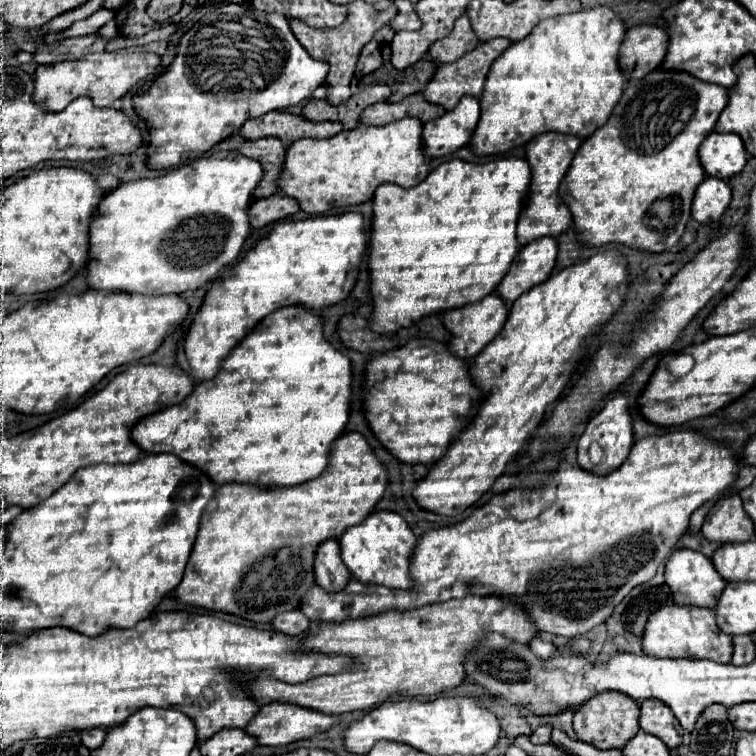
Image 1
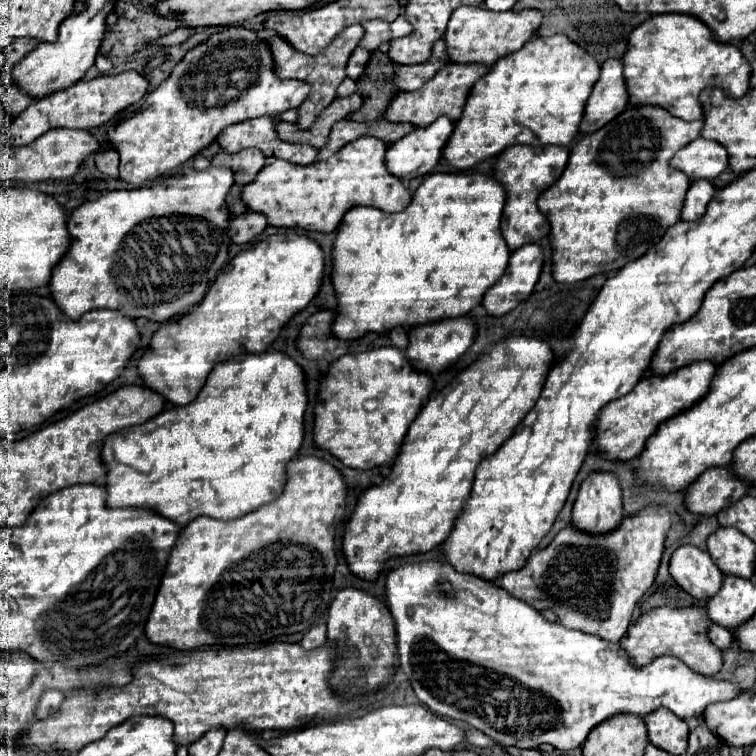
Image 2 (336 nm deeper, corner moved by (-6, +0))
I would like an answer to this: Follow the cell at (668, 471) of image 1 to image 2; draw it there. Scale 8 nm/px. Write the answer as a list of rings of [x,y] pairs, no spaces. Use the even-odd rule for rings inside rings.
[[[649,506],[639,514],[625,518],[615,532],[603,536],[583,534],[573,526],[567,526],[555,536],[555,540],[547,548],[533,550],[527,560],[527,566],[523,566],[517,572],[507,572],[495,584],[505,588],[515,598],[525,600],[537,610],[551,608],[559,616],[559,624],[563,624],[565,628],[593,634],[603,640],[619,642],[627,632],[635,604],[651,588],[655,580],[669,526],[671,526],[671,516],[665,506]]]

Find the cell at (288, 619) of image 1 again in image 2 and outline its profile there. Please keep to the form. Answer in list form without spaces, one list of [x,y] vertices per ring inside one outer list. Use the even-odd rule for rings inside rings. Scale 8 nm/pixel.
[[[319,624],[319,626],[315,626],[315,628],[311,628],[305,636],[303,636],[303,640],[301,640],[301,646],[303,648],[307,648],[307,650],[315,650],[315,648],[319,648],[323,642],[327,642],[327,634],[325,634],[325,624]]]

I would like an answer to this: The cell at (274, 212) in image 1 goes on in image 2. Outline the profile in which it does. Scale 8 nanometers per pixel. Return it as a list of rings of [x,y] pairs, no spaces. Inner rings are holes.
[[[245,212],[243,216],[231,218],[229,222],[229,236],[231,242],[235,244],[245,244],[249,240],[253,240],[255,236],[259,236],[267,226],[267,220],[263,214],[255,214],[255,212]]]

